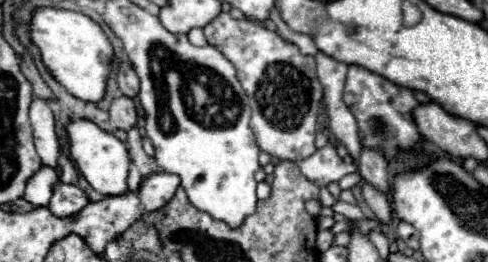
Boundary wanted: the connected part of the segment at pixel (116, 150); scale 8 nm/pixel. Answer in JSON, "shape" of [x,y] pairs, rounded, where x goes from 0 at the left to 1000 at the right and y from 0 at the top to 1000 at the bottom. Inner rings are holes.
{"shape":[[[182,458],[141,466],[137,504],[141,504],[141,534],[145,534],[145,603],[154,611],[162,656],[178,679],[178,695],[211,748],[256,740],[264,626],[268,626],[268,595],[264,595],[264,573],[256,565],[256,550]]]}

